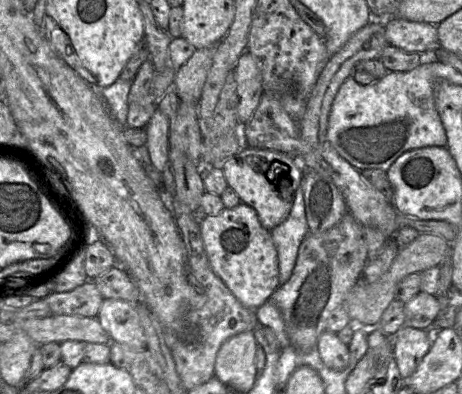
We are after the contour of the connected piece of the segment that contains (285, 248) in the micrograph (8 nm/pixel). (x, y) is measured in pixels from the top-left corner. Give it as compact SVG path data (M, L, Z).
M302 182L295 191L289 216L283 223L271 230L279 260L280 286L290 279L296 264L299 247L308 233Z

